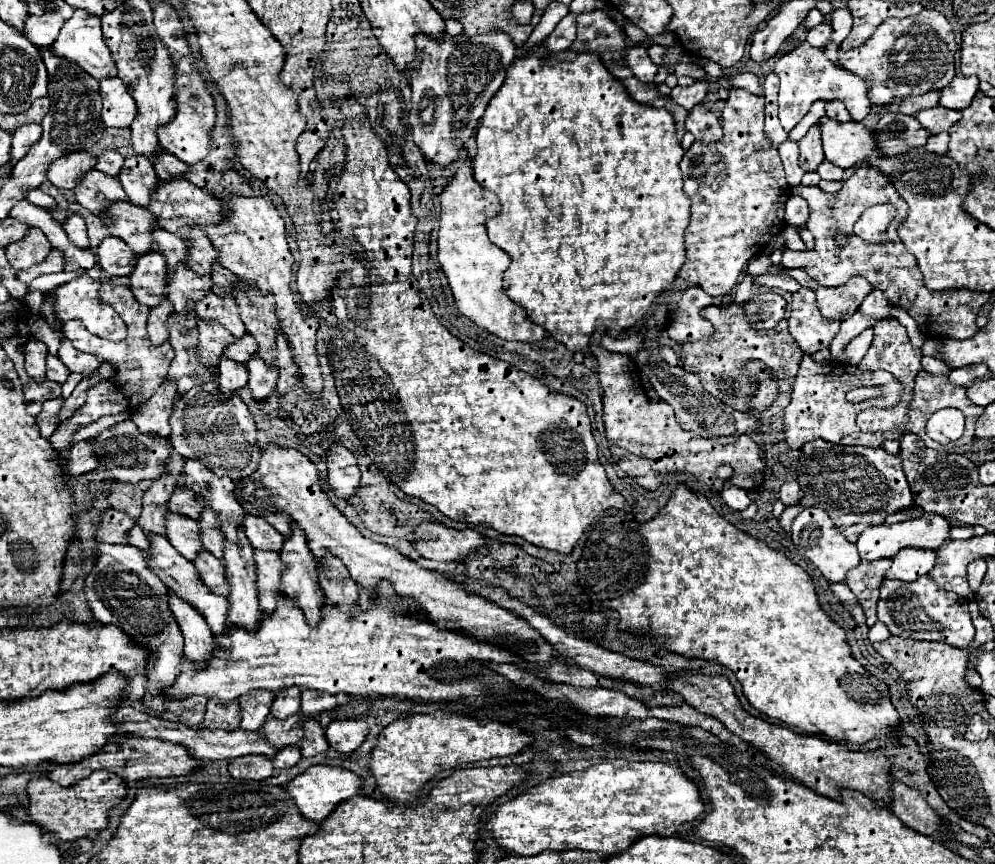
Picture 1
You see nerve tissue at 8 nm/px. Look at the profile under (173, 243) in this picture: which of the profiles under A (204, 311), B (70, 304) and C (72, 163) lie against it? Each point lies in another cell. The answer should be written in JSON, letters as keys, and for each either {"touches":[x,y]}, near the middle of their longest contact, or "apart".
{"A":"apart","B":"apart","C":"apart"}

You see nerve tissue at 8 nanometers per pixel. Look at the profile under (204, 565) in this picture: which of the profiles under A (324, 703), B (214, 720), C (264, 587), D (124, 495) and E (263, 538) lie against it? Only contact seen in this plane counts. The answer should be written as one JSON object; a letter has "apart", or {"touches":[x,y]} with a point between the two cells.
{"A":"apart","B":"apart","C":"apart","D":"apart","E":"apart"}

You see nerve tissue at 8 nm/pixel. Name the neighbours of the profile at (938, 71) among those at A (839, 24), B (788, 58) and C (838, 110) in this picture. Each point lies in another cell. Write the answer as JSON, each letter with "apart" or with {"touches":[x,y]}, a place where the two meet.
{"A":{"touches":[838,55]},"B":{"touches":[861,78]},"C":"apart"}

